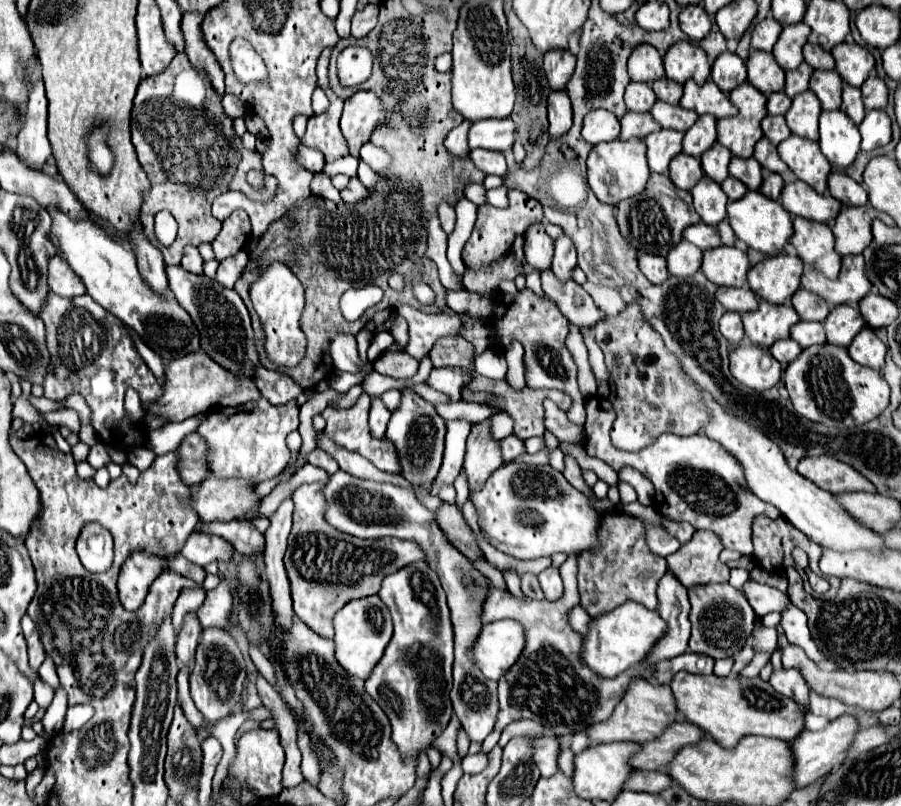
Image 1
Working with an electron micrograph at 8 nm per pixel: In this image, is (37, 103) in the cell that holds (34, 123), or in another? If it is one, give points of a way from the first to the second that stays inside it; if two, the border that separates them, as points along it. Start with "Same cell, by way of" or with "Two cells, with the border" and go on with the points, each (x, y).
Same cell, by way of (35, 113)

